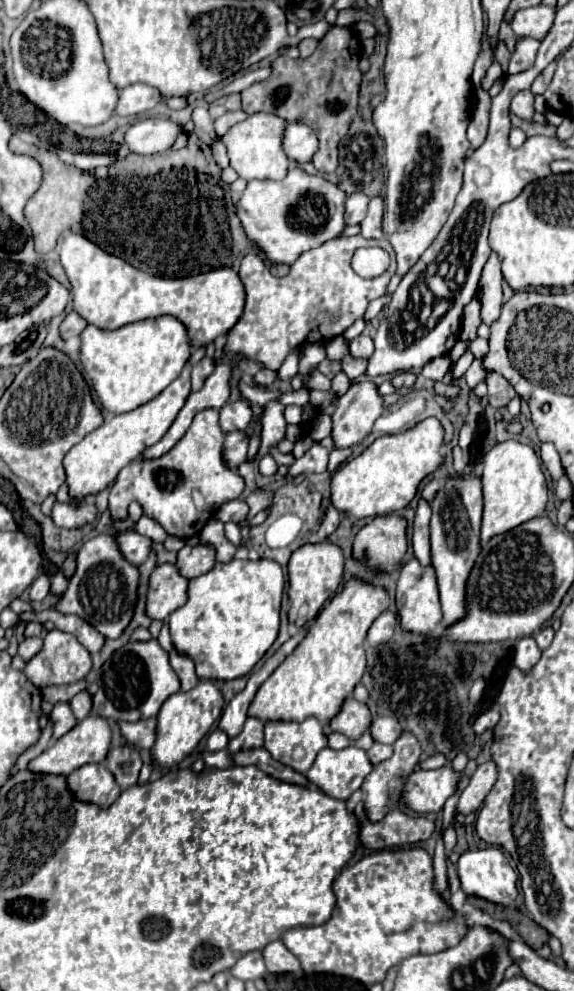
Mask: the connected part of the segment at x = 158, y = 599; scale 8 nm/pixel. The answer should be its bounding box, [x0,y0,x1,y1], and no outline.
[147,564,189,620]

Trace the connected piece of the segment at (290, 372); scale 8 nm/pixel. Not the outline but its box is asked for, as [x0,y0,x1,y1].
[279,350,300,380]

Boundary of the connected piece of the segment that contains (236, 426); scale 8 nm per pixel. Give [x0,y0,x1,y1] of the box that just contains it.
[219,400,253,432]

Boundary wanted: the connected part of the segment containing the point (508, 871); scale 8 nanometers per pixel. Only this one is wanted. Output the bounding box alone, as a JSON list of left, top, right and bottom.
[457,846,517,906]

